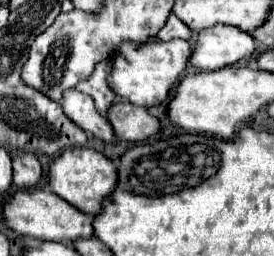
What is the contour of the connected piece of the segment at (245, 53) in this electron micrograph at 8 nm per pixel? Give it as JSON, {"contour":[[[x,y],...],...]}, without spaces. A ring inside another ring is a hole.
{"contour":[[[218,25],[210,31],[200,31],[194,47],[190,63],[202,71],[216,71],[240,59],[250,59],[256,53],[256,39],[238,27]]]}

